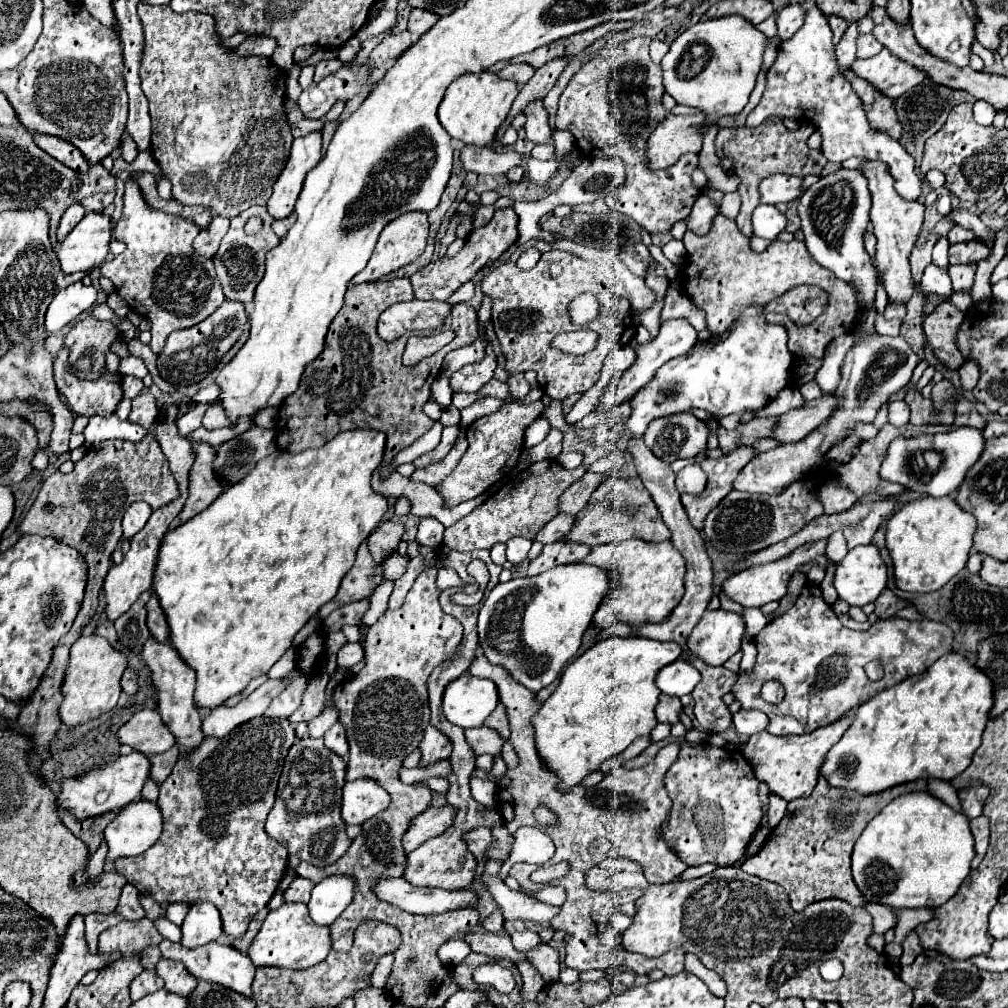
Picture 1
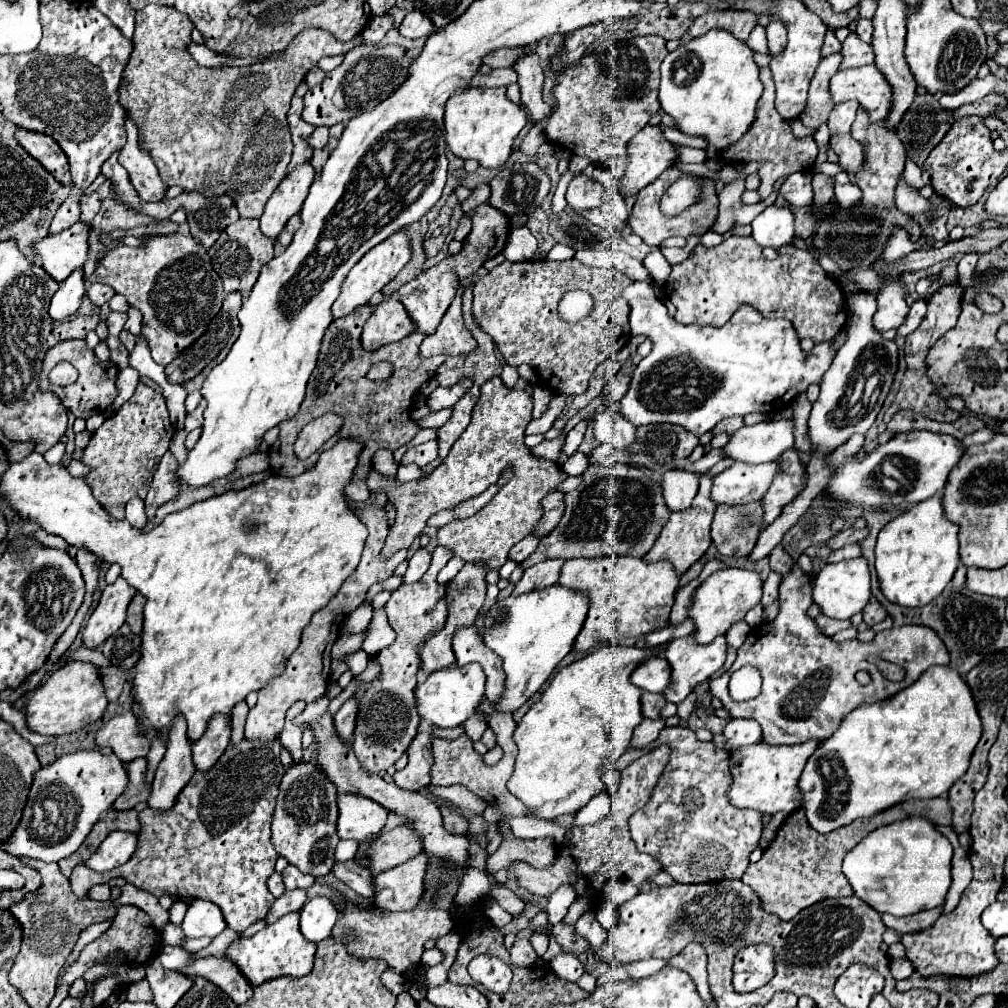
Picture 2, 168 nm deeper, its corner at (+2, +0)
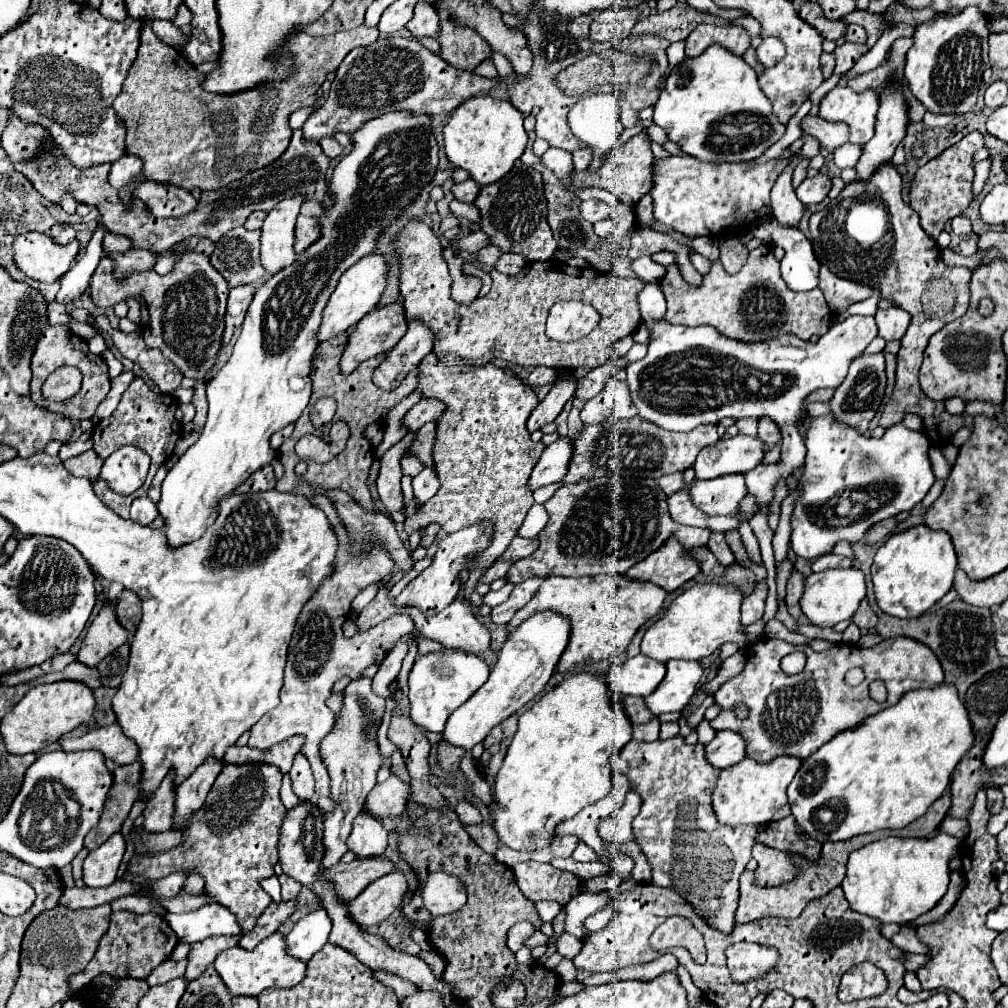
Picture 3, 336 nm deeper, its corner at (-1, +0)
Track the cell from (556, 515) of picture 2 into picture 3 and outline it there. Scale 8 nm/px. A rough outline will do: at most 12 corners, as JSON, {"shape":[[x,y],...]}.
{"shape":[[515,537],[499,561],[517,561],[537,549],[535,539]]}

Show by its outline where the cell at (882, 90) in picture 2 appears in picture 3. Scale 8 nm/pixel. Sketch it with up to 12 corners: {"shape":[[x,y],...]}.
{"shape":[[835,87],[819,115],[845,123],[849,141],[873,137],[879,97]]}

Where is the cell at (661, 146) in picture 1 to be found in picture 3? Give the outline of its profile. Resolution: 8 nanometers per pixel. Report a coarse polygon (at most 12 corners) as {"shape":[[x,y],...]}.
{"shape":[[647,133],[615,147],[597,173],[573,169],[575,189],[611,191],[627,207],[649,193]]}

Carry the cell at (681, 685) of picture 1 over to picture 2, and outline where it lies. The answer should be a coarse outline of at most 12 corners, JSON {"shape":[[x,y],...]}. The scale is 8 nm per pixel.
{"shape":[[664,657],[644,661],[630,677],[640,689],[664,693],[672,667]]}

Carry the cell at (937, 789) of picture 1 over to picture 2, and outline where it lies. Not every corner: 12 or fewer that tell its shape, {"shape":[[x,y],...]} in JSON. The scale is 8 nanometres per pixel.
{"shape":[[952,827],[937,828],[954,847],[952,883],[942,915],[958,905],[966,883],[972,881],[968,847]]}

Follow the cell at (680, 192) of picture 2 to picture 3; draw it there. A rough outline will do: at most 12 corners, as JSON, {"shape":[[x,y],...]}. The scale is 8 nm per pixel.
{"shape":[[789,159],[653,161],[653,217],[695,237],[771,215]]}

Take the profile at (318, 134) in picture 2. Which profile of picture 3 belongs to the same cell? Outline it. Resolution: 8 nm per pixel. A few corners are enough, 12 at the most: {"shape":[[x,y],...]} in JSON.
{"shape":[[335,139],[321,141],[323,153],[335,159],[343,153],[343,147]]}

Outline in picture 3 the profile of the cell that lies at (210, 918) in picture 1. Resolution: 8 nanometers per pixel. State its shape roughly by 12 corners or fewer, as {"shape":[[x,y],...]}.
{"shape":[[209,903],[165,919],[183,943],[241,935],[237,917]]}

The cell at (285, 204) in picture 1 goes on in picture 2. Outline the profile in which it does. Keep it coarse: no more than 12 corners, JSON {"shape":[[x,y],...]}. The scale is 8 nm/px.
{"shape":[[310,161],[294,167],[276,187],[260,217],[276,239],[302,209],[314,181]]}

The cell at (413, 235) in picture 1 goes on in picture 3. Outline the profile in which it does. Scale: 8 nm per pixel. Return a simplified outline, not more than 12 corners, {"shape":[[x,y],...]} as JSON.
{"shape":[[381,255],[339,279],[317,341],[337,337],[371,313],[385,289]]}

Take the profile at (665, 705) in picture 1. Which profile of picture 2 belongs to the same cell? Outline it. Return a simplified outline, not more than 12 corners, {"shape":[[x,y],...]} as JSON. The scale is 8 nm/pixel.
{"shape":[[658,693],[642,695],[642,715],[660,719],[666,697]]}

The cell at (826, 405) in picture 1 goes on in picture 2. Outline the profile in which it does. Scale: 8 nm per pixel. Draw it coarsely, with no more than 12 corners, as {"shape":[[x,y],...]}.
{"shape":[[794,421],[742,427],[724,447],[744,463],[794,447]]}

